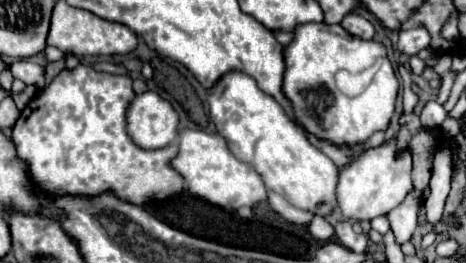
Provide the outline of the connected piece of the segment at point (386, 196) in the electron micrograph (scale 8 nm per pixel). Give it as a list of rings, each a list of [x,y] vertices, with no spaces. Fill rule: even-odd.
[[[306,132],[310,142],[320,148],[338,168],[342,168],[342,178],[336,188],[338,206],[346,220],[362,222],[372,220],[376,216],[388,214],[388,210],[396,208],[404,202],[408,192],[412,190],[412,152],[408,148],[398,152],[398,140],[392,138],[376,148],[364,148],[364,144],[356,146],[336,146],[334,142],[324,142],[324,138],[312,138]]]

